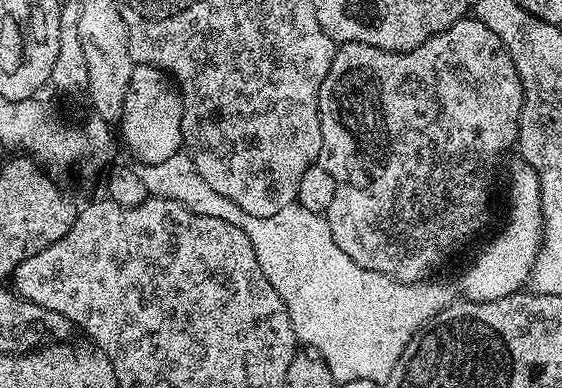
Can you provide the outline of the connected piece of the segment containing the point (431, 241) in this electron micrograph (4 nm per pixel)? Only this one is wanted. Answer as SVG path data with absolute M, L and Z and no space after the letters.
M465 18L454 22L442 34L422 42L422 46L414 46L414 50L405 52L387 52L365 44L342 44L336 49L336 57L330 66L330 74L326 74L326 82L320 87L318 110L322 126L322 146L318 161L334 178L334 202L330 202L328 225L334 242L338 242L338 250L347 254L366 270L374 270L383 276L401 280L403 284L419 284L427 281L455 252L460 252L468 244L468 239L484 224L484 215L488 212L488 195L492 192L492 179L496 176L496 163L500 156L508 152L508 147L517 143L520 135L520 111L524 101L522 82L518 78L518 70L504 49L502 38L490 30L481 20Z

